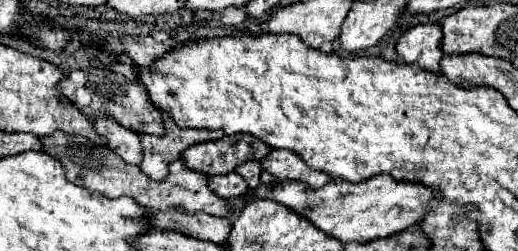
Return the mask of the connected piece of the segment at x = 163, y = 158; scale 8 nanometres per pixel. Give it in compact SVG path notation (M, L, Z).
M162 113L166 135L148 135L140 133L142 143L142 163L140 171L148 173L152 179L164 179L168 171L168 163L174 159L180 159L180 153L188 149L190 145L204 143L204 141L216 141L224 137L224 133L208 131L208 129L182 129L174 123L174 119L168 113Z

